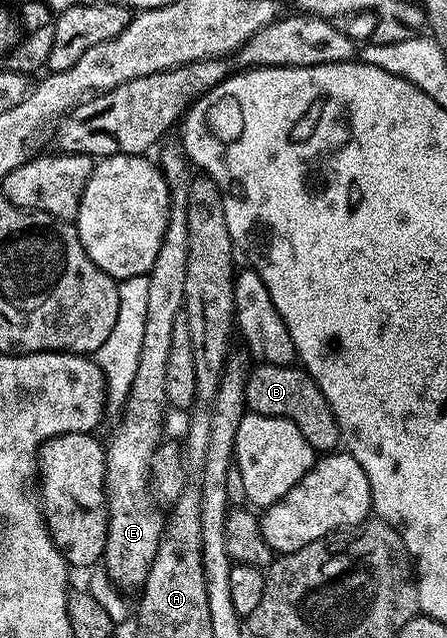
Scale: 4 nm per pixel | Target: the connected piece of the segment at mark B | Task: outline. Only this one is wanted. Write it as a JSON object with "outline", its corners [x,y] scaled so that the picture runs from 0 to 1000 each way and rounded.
{"outline":[[[579,569],[570,580],[553,585],[548,600],[548,625],[555,643],[564,647],[635,654],[653,660],[691,688],[707,707],[749,707],[761,702],[758,665],[727,625],[727,619],[709,607],[709,600],[691,589],[685,578],[649,572],[600,572]]]}

